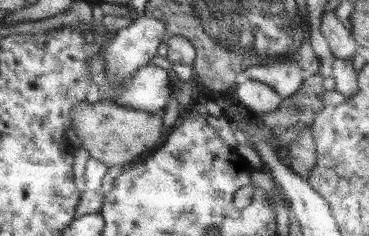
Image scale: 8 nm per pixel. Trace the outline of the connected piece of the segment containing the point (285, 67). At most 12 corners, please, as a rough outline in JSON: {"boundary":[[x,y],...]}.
{"boundary":[[295,62],[255,64],[248,78],[269,84],[282,97],[305,79]]}

